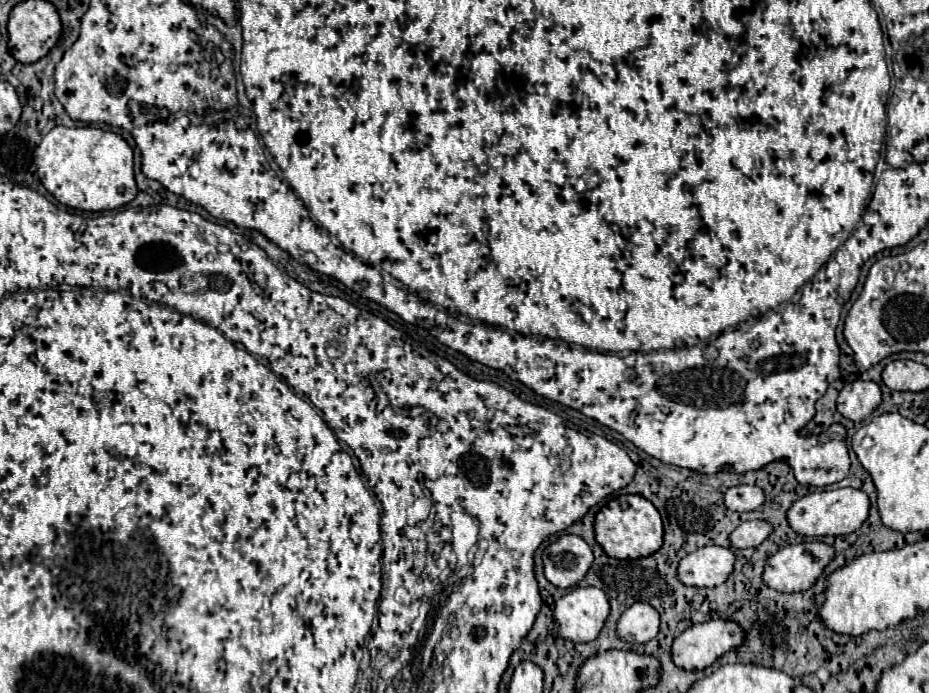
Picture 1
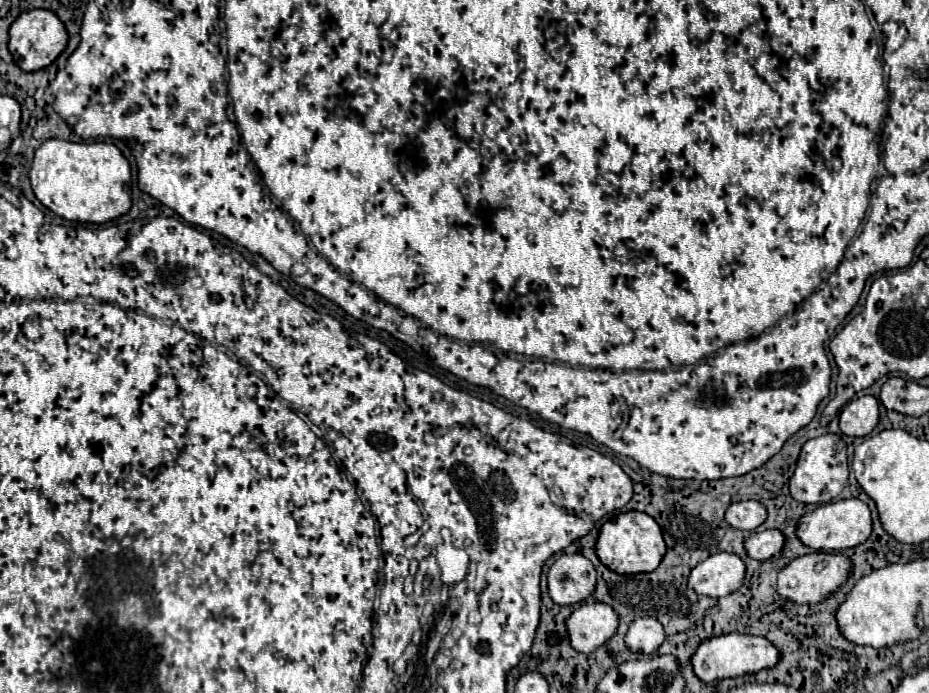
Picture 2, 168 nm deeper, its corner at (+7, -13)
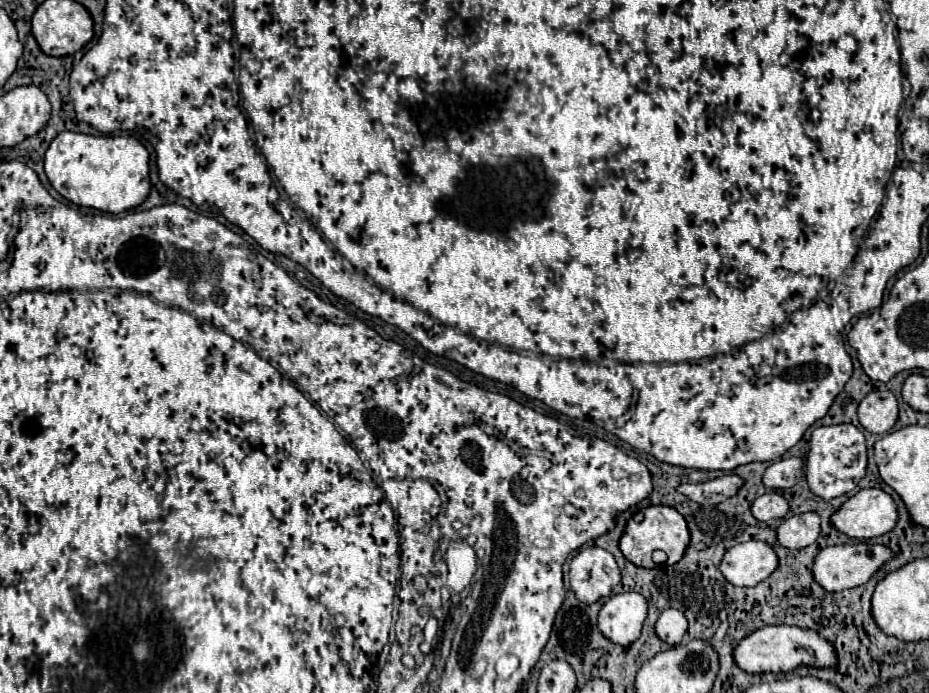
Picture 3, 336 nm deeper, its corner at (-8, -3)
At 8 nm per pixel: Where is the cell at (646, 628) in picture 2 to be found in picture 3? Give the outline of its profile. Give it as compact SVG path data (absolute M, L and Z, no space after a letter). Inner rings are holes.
M665 609L657 619L655 631L659 639L667 641L669 645L677 645L687 633L687 617L679 609Z

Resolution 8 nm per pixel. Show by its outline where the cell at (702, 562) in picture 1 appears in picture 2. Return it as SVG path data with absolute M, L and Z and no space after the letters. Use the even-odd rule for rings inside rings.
M716 553L690 571L688 587L698 595L726 597L742 585L744 571L746 567L738 555Z

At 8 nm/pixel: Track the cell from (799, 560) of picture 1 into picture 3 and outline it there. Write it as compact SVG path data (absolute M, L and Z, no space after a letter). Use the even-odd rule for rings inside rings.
M859 543L859 545L833 545L823 551L819 551L815 565L813 565L813 577L817 583L825 587L825 591L835 593L851 587L865 585L889 559L893 559L895 553L885 545L875 543Z

